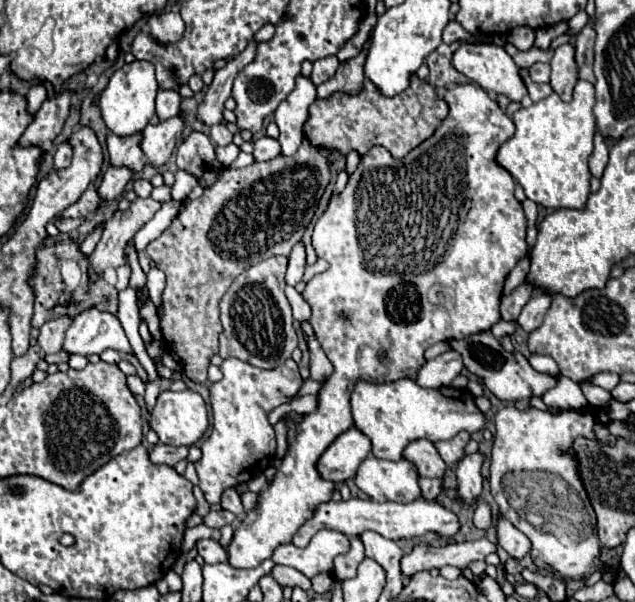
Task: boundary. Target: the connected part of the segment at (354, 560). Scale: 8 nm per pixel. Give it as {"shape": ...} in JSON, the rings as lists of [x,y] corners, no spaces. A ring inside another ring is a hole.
{"shape":[[[351,538],[349,540],[349,550],[345,554],[339,554],[335,558],[335,568],[333,568],[333,574],[339,582],[345,582],[349,578],[353,578],[357,574],[357,564],[365,558],[363,554],[363,544],[359,538]]]}

